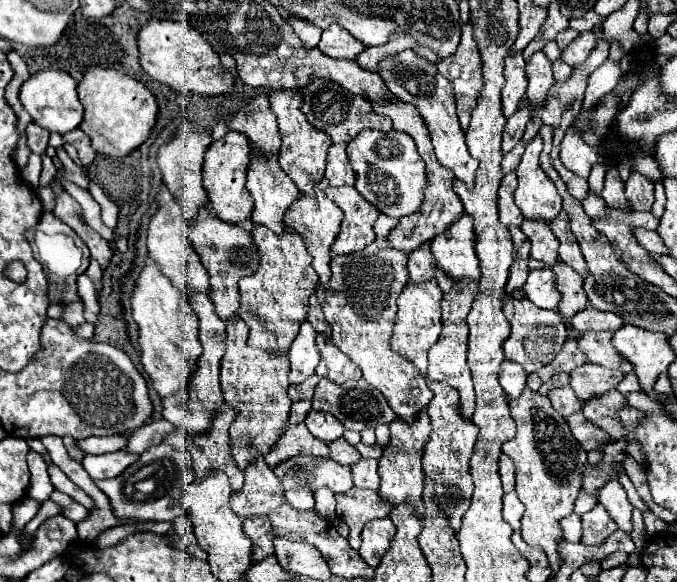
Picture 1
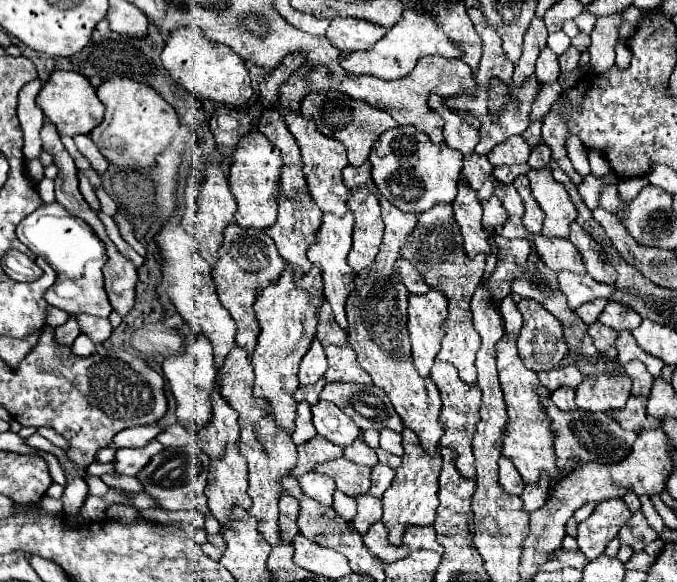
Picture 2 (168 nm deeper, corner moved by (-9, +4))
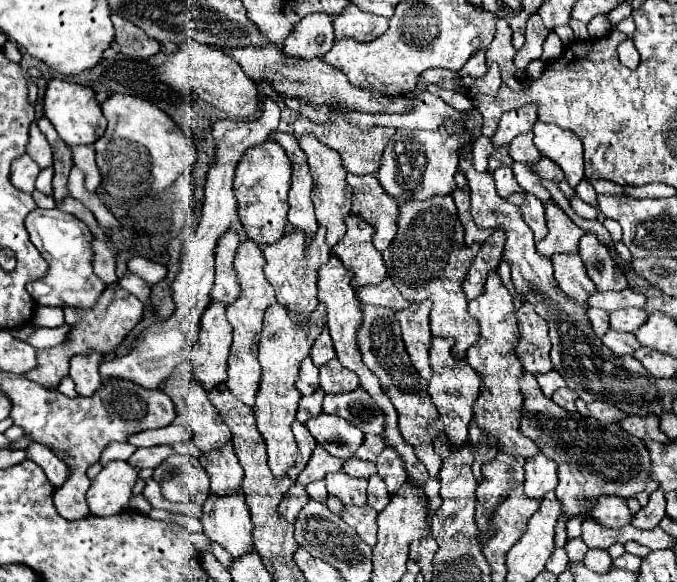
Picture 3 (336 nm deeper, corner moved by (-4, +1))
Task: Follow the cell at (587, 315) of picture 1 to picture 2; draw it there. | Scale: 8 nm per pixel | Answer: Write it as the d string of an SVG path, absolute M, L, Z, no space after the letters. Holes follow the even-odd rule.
M611 301L603 315L599 317L599 323L615 329L615 331L631 331L635 327L639 327L641 323L641 315L637 311L633 311L631 307L625 307L623 303L617 303L617 301Z

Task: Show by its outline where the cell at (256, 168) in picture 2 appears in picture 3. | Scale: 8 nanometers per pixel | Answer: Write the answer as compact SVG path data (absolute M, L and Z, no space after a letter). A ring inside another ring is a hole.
M266 140L264 144L246 150L236 166L234 194L238 200L238 216L250 240L256 244L274 244L284 236L286 212L288 212L288 188L290 188L290 160L284 150Z

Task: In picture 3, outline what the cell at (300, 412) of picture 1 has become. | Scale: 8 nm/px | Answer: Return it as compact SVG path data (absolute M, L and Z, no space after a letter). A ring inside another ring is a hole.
M298 420L292 424L292 432L294 432L296 444L298 444L298 460L296 460L296 464L288 470L288 476L290 476L292 480L296 480L296 476L298 476L298 474L302 472L302 468L306 466L306 462L308 462L314 446L316 446L316 440L314 440L314 436L306 430L306 426L304 426L302 422L298 422Z

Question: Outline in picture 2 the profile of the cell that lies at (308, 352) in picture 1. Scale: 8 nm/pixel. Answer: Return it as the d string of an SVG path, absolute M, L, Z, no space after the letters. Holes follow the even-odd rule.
M315 339L311 349L307 351L307 355L301 361L299 381L301 381L301 385L317 383L325 375L325 371L327 371L327 357L325 357L325 351L323 351L321 343Z

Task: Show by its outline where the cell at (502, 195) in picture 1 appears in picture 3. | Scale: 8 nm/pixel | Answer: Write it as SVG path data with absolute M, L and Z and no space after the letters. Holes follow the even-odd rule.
M514 192L514 194L510 194L508 200L514 202L516 206L520 206L522 216L526 218L526 224L534 230L534 238L542 240L548 234L542 202L534 194L526 194L526 192Z

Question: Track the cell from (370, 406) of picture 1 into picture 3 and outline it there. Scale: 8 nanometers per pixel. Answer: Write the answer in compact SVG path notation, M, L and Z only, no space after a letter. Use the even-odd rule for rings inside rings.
M362 388L350 394L326 394L322 410L326 414L350 420L362 432L382 434L382 430L386 428L386 414L382 414L382 408Z

